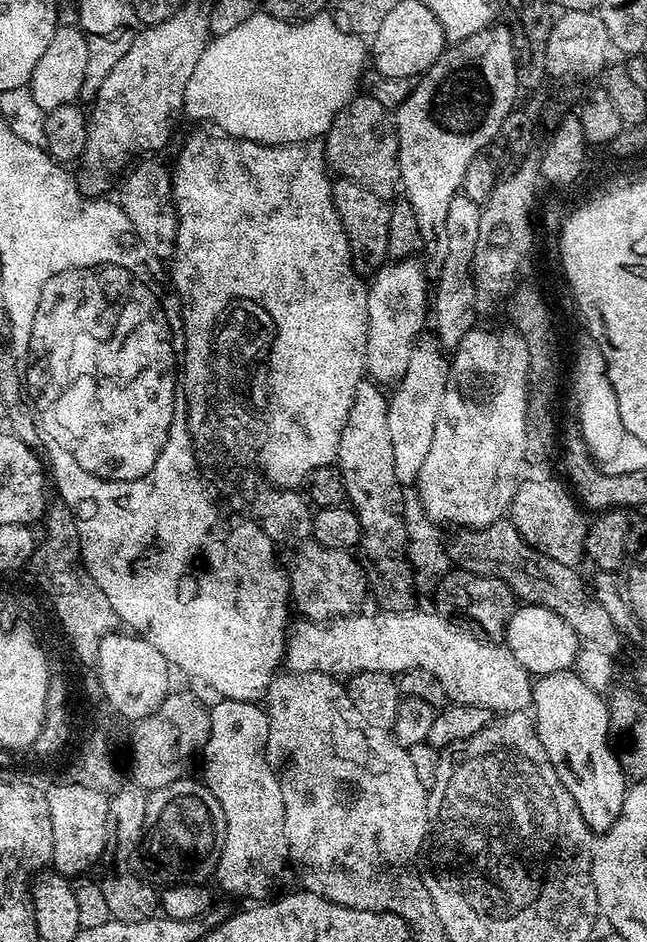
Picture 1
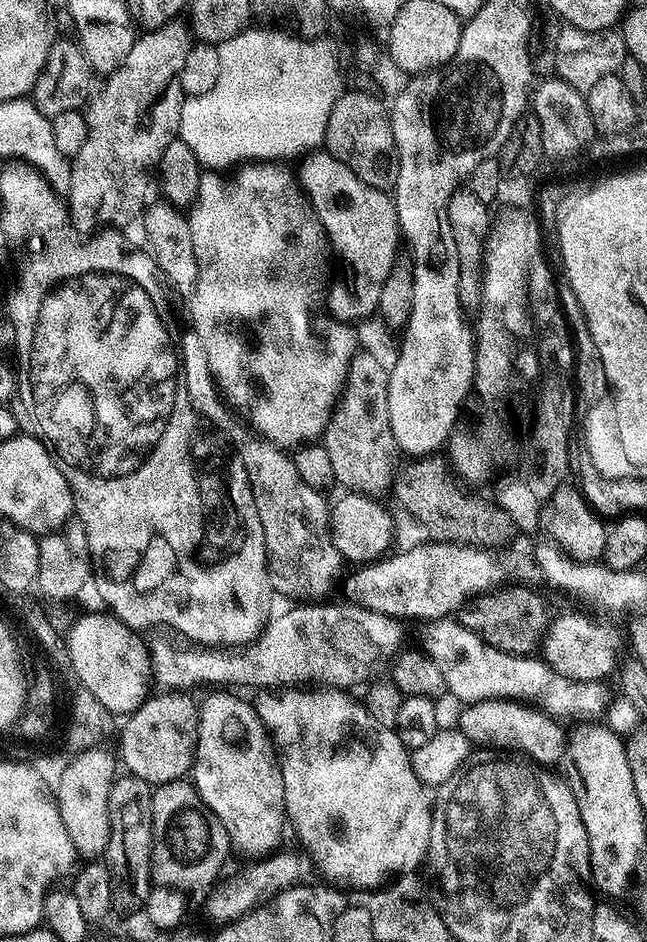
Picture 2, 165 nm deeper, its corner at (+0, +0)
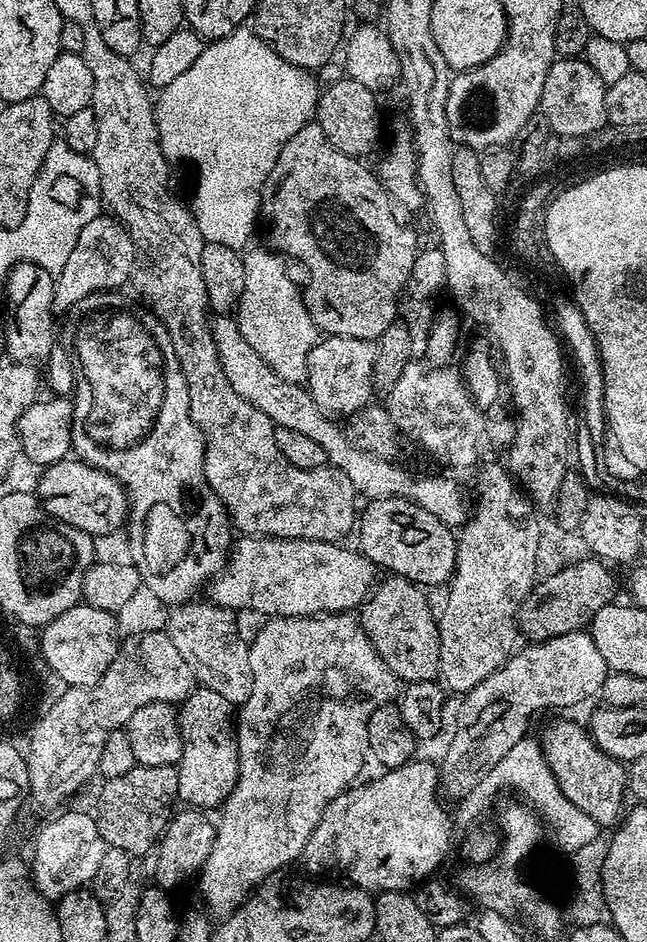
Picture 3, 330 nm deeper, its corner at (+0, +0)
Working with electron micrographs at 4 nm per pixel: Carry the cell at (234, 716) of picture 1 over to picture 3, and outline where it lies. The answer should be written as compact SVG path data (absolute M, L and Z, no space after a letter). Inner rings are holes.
M196 686L179 705L180 729L184 735L182 758L176 769L178 797L196 810L219 809L234 790L238 778L238 742L233 705L212 690Z

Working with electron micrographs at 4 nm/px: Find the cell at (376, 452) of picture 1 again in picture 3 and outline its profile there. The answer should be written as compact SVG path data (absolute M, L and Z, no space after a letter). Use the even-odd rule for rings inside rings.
M329 335L317 339L308 355L306 387L318 410L328 420L343 421L373 403L372 359L375 353L376 346L371 340Z

